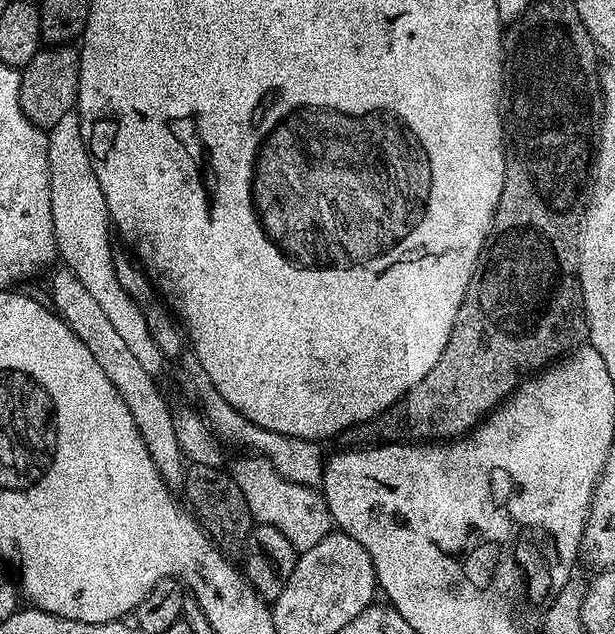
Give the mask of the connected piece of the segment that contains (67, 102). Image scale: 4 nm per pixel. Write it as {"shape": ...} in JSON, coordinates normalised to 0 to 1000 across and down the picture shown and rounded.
{"shape":[[[115,71],[65,76],[46,103],[37,104],[31,125],[34,175],[50,196],[72,207],[83,205],[99,181],[124,170],[128,151],[128,77]]]}

